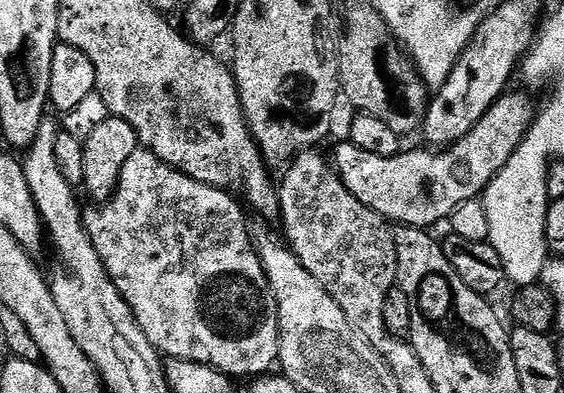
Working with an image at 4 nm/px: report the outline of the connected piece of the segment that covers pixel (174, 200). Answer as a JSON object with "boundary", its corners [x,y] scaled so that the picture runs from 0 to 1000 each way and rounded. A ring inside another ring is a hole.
{"boundary":[[[246,379],[220,412],[216,438],[211,443],[209,478],[204,481],[200,504],[191,517],[160,524],[160,537],[156,529],[149,539],[151,580],[161,608],[161,623],[168,628],[168,644],[176,644],[176,664],[183,664],[186,690],[197,705],[204,735],[211,735],[225,776],[232,776],[239,796],[239,817],[246,817],[246,837],[254,837],[261,868],[268,868],[268,878],[278,885],[287,906],[353,921],[394,944],[408,959],[422,959],[420,954],[463,959],[482,947],[493,921],[491,901],[498,875],[498,850],[491,814],[491,768],[477,733],[466,674],[449,631],[438,555],[434,557],[433,542],[427,539],[429,519],[426,514],[420,519],[406,496],[411,494],[404,483],[360,471],[321,435],[310,433],[303,420],[296,420],[282,399],[275,399],[275,389]]]}

